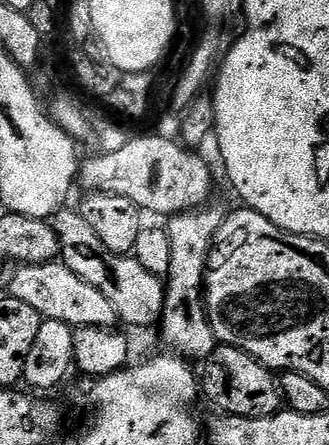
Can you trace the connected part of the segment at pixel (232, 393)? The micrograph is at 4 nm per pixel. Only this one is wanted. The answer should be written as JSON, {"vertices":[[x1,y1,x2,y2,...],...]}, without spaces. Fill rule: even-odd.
{"vertices":[[218,344,214,352,210,352,210,356,203,359,202,366,202,394,220,409,217,411,247,418,261,418,280,413,282,399,277,375,267,366,263,366,259,358,233,346]]}

